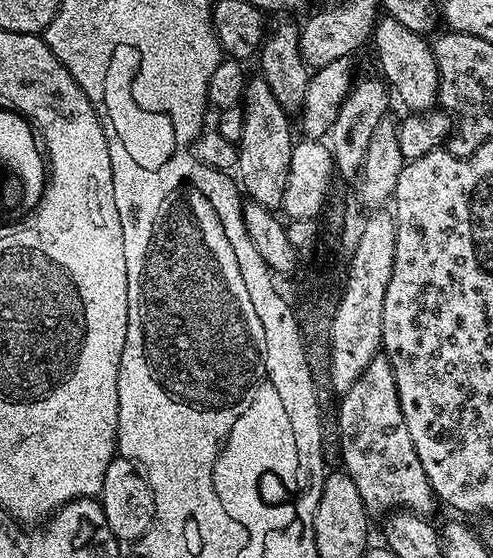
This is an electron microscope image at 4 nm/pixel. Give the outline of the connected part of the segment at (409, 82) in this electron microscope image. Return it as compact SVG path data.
M388 17L378 18L377 27L373 30L372 46L377 46L377 63L381 66L380 74L397 95L409 106L413 113L424 113L438 106L437 86L439 73L435 65L433 48L430 40L424 35L406 29L400 21Z

